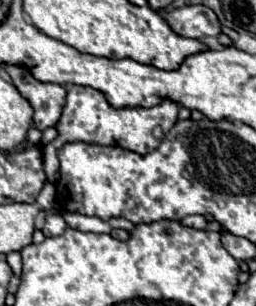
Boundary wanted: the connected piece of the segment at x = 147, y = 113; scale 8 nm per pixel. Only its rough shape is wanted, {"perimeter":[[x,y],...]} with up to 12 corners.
{"perimeter":[[65,85],[59,137],[43,149],[55,183],[55,151],[65,141],[121,145],[151,153],[179,105],[113,109],[91,87]]}

